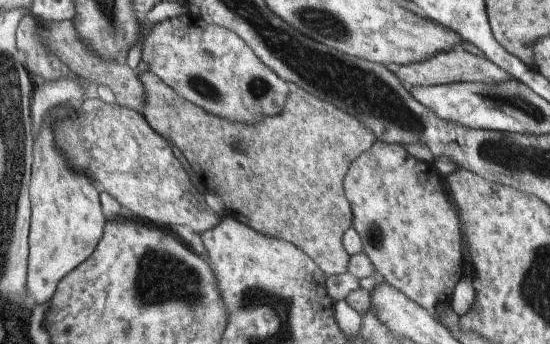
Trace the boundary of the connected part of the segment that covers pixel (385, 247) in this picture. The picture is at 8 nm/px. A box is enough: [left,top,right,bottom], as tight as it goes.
[342,141,463,312]

